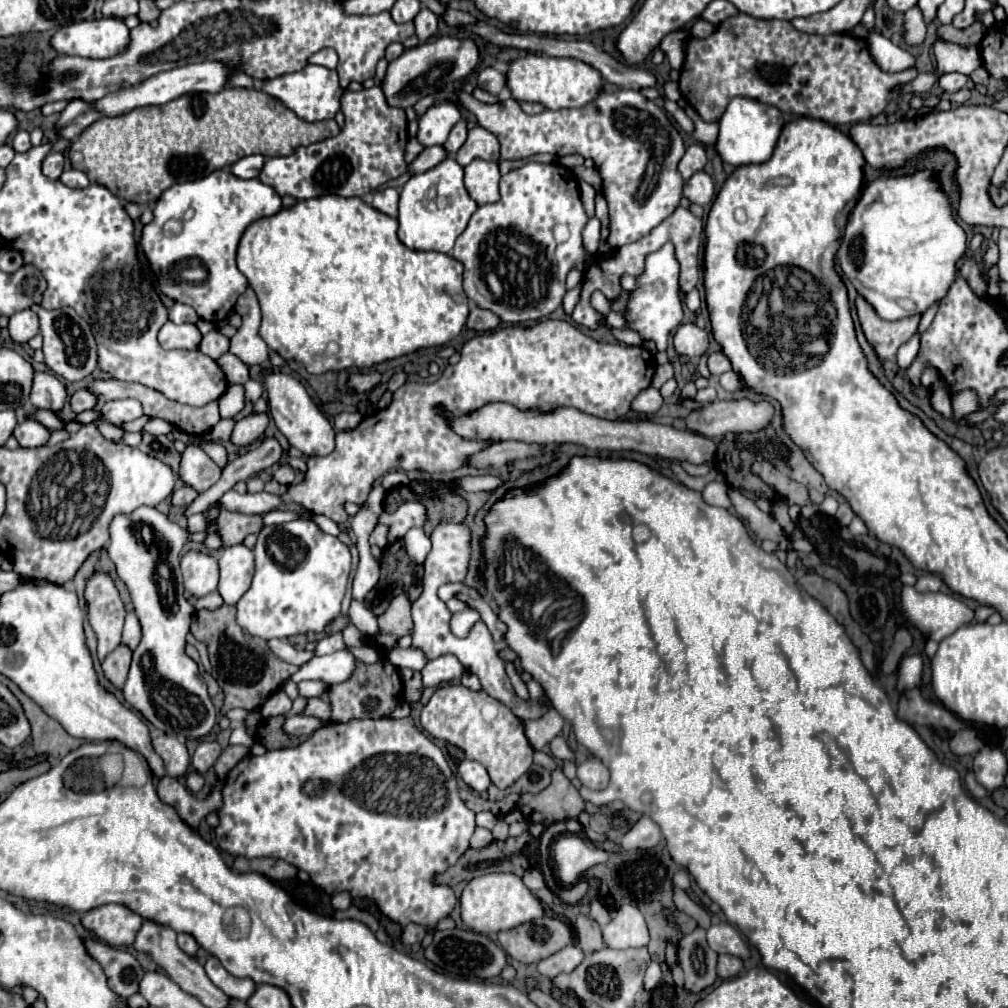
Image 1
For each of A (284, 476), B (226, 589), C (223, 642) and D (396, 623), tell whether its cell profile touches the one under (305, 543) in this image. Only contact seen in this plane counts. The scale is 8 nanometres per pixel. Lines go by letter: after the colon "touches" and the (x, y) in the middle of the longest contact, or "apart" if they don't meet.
A: apart
B: touches (252, 577)
C: touches (244, 629)
D: apart

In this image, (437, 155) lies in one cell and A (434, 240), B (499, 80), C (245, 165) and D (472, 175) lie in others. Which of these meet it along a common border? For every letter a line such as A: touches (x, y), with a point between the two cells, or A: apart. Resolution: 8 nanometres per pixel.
A: touches (430, 167)
B: apart
C: apart
D: apart

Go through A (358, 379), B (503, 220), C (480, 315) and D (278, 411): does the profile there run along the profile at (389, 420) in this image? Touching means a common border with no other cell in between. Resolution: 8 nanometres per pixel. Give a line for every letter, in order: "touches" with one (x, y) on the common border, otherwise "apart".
A: apart
B: touches (528, 322)
C: touches (484, 332)
D: touches (328, 453)

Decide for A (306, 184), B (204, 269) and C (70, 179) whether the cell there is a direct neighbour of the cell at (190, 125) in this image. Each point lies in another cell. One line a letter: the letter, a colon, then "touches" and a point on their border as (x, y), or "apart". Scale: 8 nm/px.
A: touches (304, 145)
B: touches (188, 181)
C: touches (82, 171)

